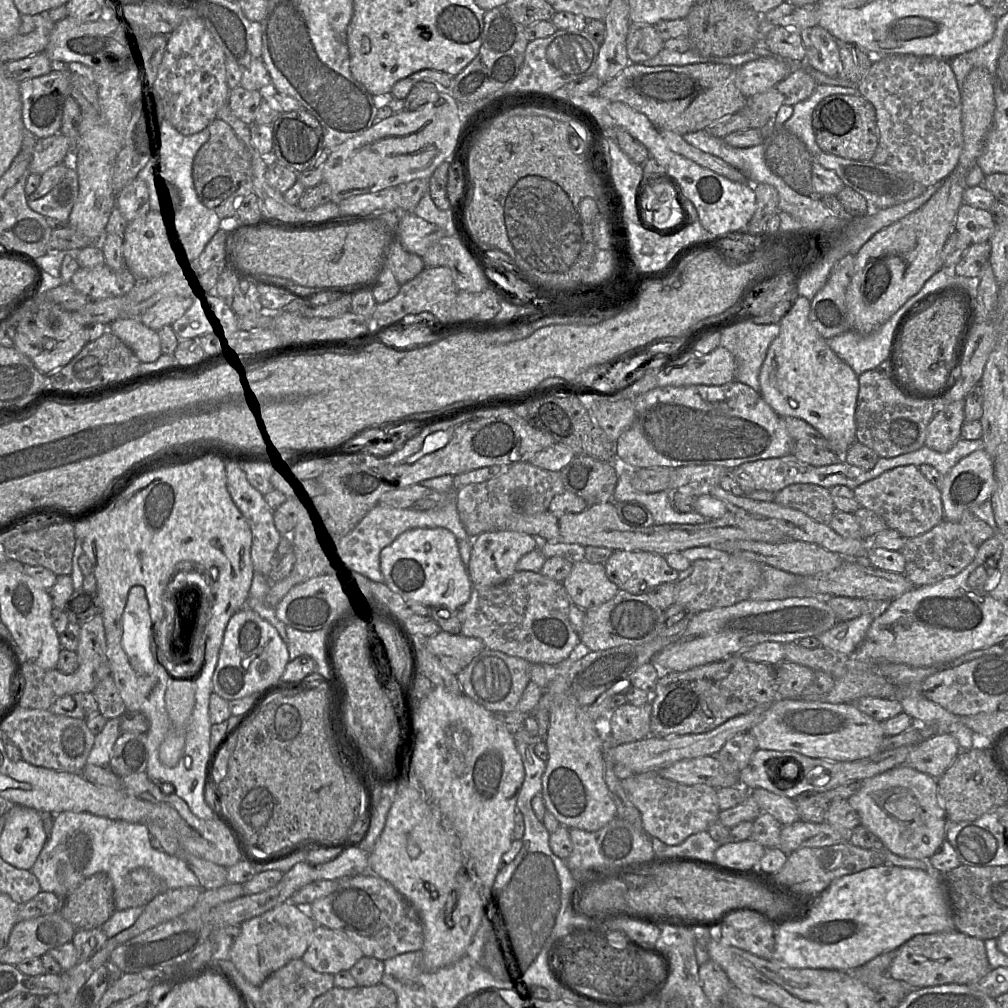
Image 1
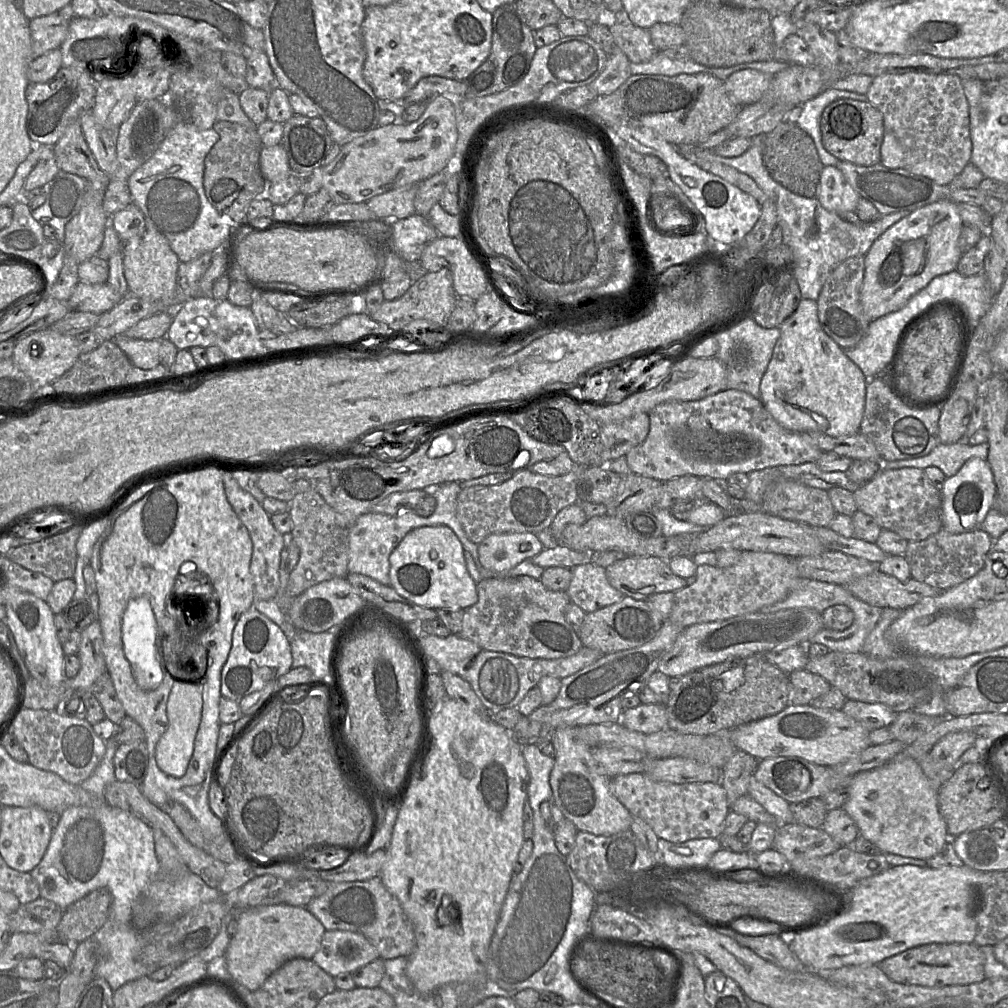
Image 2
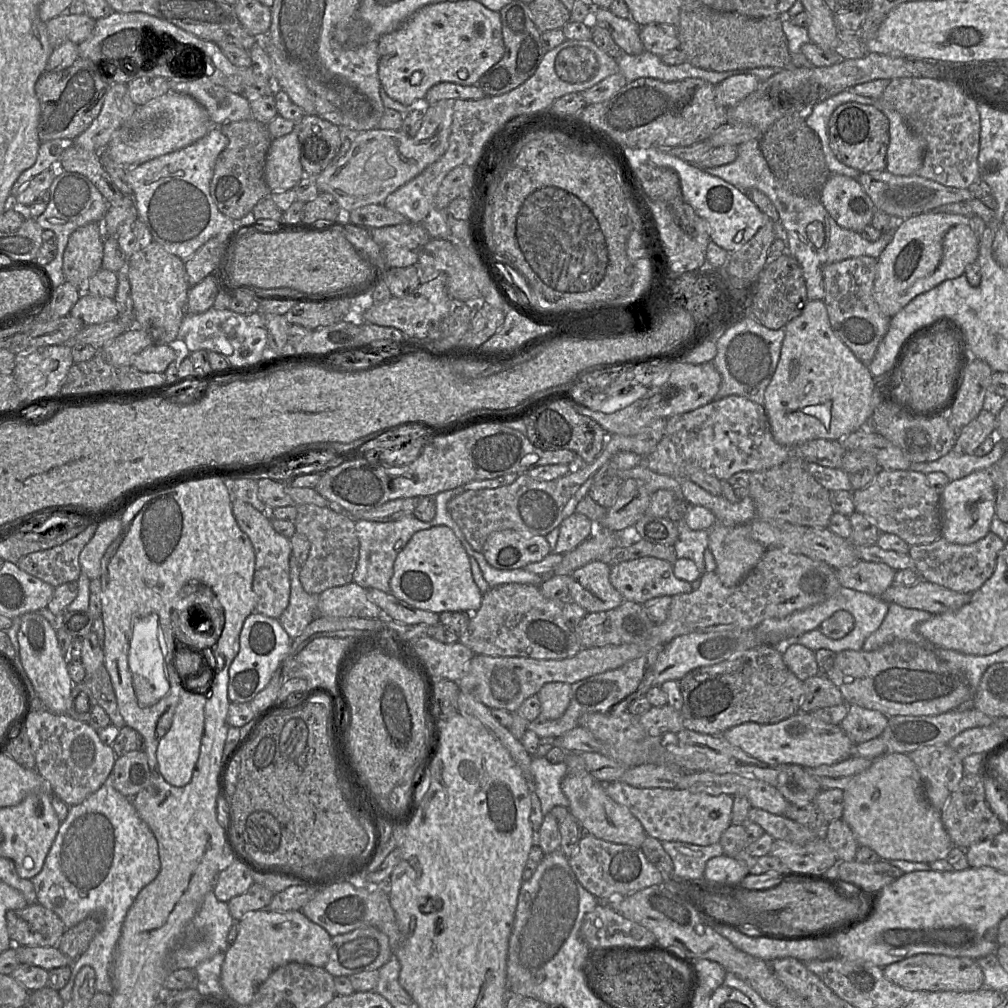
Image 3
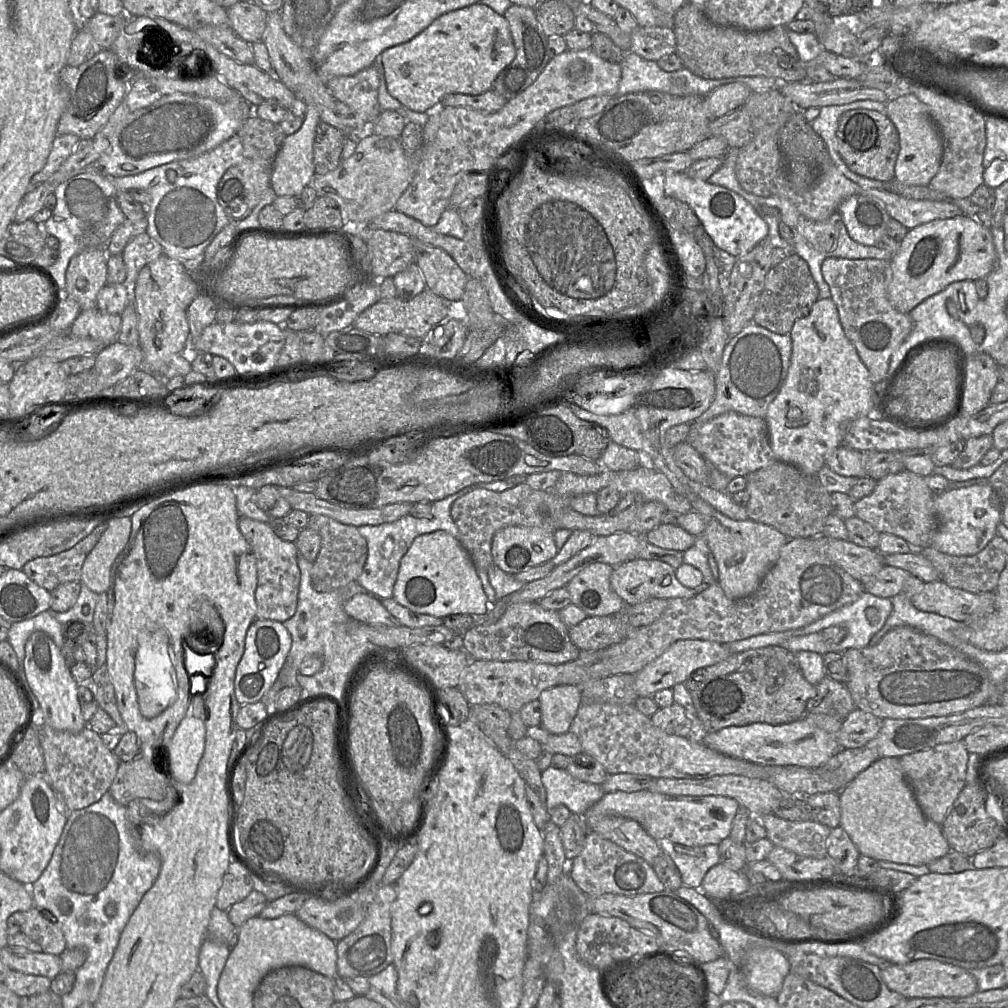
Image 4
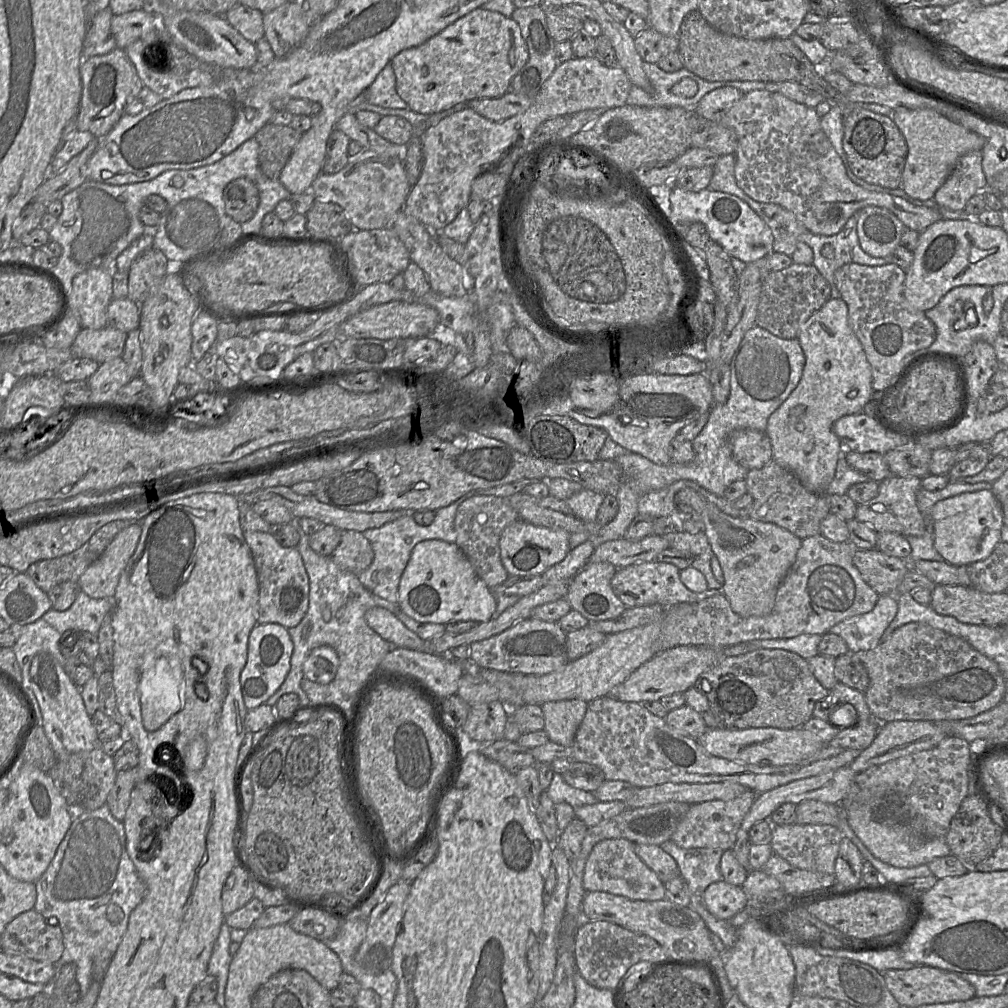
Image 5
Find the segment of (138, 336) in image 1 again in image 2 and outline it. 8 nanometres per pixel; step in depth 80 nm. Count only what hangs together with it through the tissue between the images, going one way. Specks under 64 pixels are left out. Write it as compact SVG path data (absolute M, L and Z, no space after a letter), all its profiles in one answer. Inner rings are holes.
M119 334L112 339L133 366L149 370L160 364L160 340L133 339Z

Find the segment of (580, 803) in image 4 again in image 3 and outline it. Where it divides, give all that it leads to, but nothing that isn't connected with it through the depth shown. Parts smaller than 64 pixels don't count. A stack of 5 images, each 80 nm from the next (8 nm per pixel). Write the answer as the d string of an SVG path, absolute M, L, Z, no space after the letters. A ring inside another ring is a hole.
M532 756L530 771L544 815L555 806L568 808L569 801L561 789L561 781L569 772L566 763L550 763L546 757Z

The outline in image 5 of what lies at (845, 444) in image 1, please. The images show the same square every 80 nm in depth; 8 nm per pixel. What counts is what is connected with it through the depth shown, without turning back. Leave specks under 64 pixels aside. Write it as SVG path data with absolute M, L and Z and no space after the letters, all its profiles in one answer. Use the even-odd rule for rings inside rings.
M830 298L804 322L796 339L805 356L805 365L797 387L767 420L766 435L772 447L772 460L793 473L801 484L814 493L826 493L832 481L839 452L844 449L833 431L833 424L843 416L865 412L872 417L872 371L865 351L849 322L846 302Z

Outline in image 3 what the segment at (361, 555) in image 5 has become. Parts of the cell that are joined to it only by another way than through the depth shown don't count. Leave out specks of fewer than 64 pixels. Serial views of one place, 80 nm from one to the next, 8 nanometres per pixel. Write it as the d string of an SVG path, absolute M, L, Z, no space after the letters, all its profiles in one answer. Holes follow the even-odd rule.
M305 504L297 506L297 516L293 524L296 533L306 537L310 543L307 560L299 572L301 585L308 594L319 595L329 588L353 581L353 573L359 559L355 522L329 508Z

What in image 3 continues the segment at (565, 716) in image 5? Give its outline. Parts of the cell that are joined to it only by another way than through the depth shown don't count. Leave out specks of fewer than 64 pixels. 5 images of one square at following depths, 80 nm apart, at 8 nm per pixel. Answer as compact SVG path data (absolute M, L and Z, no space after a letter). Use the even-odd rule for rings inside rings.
M549 682L542 686L538 693L541 703L540 716L555 720L563 716L570 702L571 684Z

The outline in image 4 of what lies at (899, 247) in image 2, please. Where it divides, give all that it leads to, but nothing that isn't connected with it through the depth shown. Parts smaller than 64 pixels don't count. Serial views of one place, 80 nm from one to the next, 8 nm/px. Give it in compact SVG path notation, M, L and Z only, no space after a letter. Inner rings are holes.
M968 216L935 220L908 231L898 252L891 258L893 277L888 287L888 298L899 312L909 314L927 298L941 292L953 282L985 279L995 268L997 253L990 228Z

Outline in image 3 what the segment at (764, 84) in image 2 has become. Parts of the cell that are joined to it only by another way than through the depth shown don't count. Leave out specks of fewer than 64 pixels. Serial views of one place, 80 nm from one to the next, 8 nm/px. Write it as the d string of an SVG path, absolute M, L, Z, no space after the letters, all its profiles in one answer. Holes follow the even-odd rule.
M750 74L728 77L716 85L717 103L726 109L733 107L755 92L760 80Z

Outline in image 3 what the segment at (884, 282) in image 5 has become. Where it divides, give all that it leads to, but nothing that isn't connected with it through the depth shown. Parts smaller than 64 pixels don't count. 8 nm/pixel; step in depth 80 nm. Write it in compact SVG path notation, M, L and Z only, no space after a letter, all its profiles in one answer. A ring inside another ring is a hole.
M869 256L850 258L823 267L825 296L833 331L865 365L874 359L877 349L889 330L890 318L884 315L874 298L877 259Z

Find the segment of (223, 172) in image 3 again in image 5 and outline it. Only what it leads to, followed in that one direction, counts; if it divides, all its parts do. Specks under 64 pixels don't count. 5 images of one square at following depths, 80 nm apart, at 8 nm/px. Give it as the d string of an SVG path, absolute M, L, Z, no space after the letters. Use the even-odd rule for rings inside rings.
M271 122L255 134L254 138L258 142L259 166L264 175L273 180L278 179L302 134L289 125ZM237 178L224 188L223 201L226 213L242 224L256 213L260 202L259 190L248 178Z

